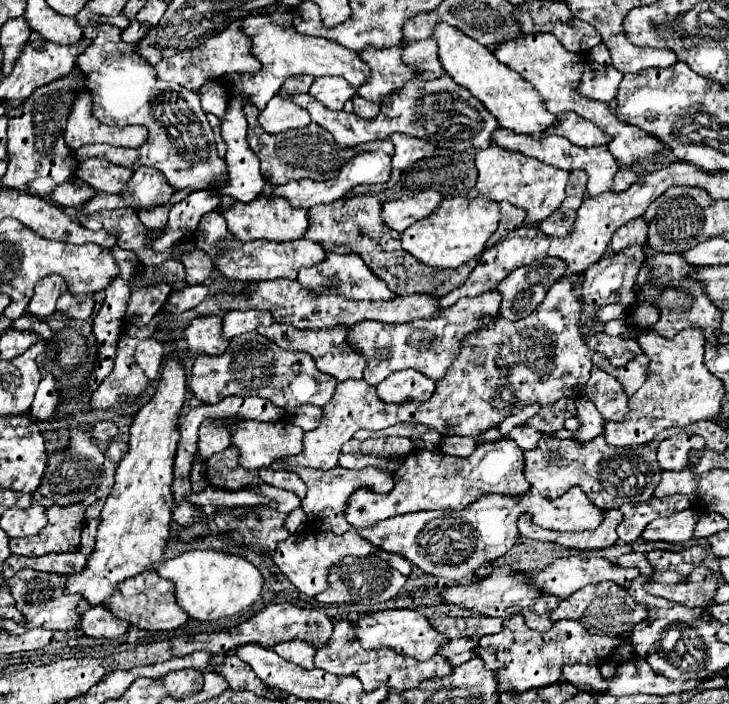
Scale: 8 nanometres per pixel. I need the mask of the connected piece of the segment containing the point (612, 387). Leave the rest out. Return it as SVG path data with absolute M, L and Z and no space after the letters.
M596 367L592 369L588 383L582 387L580 397L592 399L606 421L620 421L628 413L628 395L620 383Z

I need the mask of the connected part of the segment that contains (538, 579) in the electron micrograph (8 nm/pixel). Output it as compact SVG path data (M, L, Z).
M566 557L566 559L556 559L556 563L548 565L546 569L538 571L538 573L528 573L528 579L532 579L532 583L536 583L542 591L548 591L550 595L556 595L560 599L576 593L578 589L586 587L586 585L592 585L592 583L602 583L603 581L614 581L618 583L620 587L628 589L630 587L630 581L636 579L640 575L638 569L624 569L620 565L614 565L606 559L598 559L598 557L590 557L590 559L584 559L584 557Z

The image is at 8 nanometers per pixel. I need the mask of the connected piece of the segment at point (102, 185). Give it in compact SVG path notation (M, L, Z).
M88 159L78 165L76 175L98 191L124 193L124 187L130 181L132 171L124 167L116 167L114 163L108 163L102 159Z

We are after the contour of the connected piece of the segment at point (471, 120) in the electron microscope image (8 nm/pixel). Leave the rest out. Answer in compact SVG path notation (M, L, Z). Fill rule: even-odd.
M448 75L428 83L422 83L420 79L404 83L400 91L392 93L392 97L386 97L382 101L382 109L374 119L362 119L346 111L328 111L320 101L312 99L312 95L308 93L292 95L292 101L304 107L310 113L312 121L330 131L342 149L350 149L376 139L386 139L392 133L416 135L420 139L432 141L434 145L440 145L440 149L452 151L464 151L468 147L486 149L490 147L492 131L498 127L494 115L486 111L486 107L480 101L476 101L468 89L454 83L454 79Z

